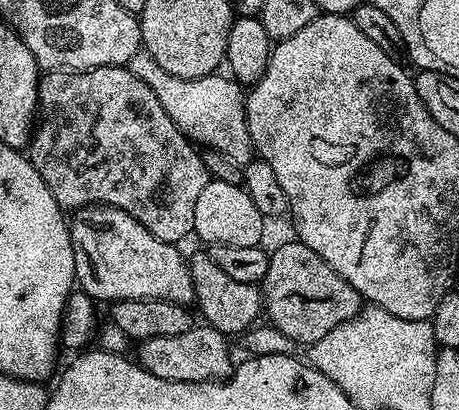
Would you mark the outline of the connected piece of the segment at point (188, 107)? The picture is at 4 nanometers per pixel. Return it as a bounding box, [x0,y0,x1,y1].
[130,50,254,166]

